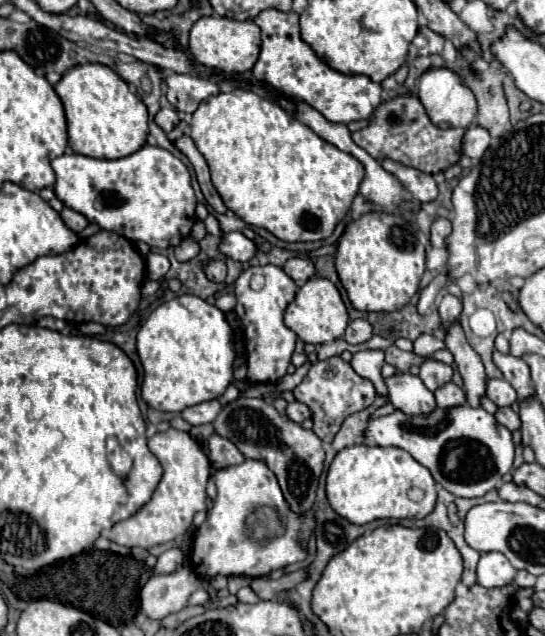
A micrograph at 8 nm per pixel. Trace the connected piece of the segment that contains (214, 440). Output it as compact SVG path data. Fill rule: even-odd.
M213 434L209 438L209 460L211 460L213 468L225 468L225 466L245 462L245 458L237 450L237 446L233 442L229 442L227 438L221 438L217 434Z

